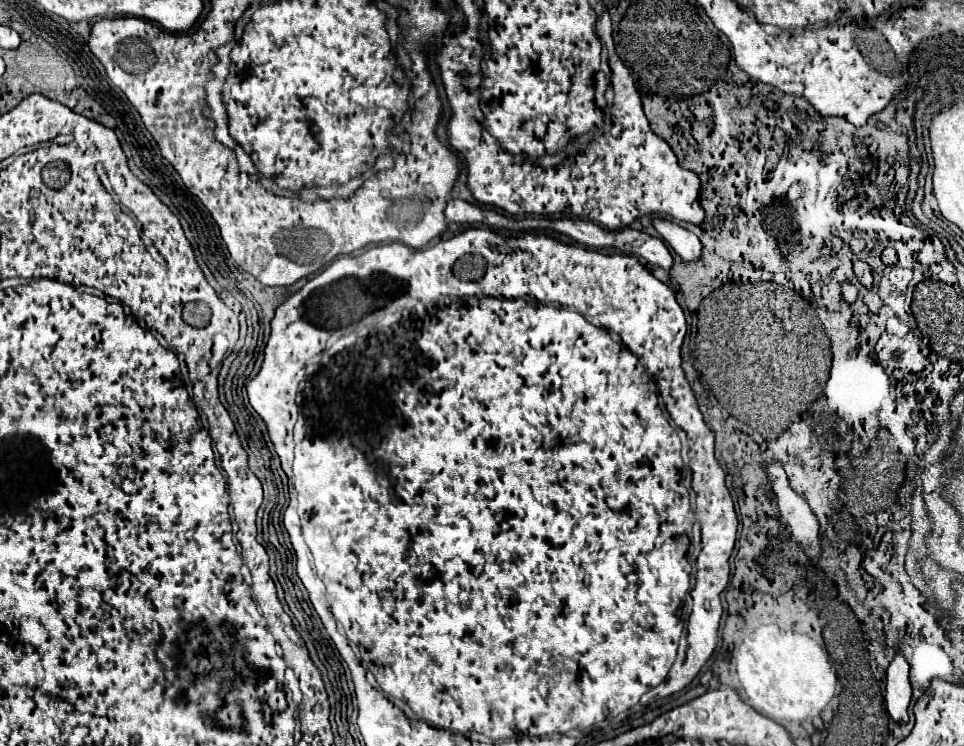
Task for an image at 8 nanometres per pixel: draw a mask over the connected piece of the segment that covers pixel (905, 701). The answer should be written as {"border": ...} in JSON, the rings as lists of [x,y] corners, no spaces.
{"border":[[[898,651],[886,671],[886,697],[884,699],[886,699],[888,715],[900,725],[908,723],[908,705],[912,697],[908,671],[910,671],[910,665],[906,663],[904,655]]]}

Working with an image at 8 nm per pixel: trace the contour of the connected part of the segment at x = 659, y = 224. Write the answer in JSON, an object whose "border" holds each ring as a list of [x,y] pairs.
{"border":[[[654,219],[654,227],[664,237],[664,241],[682,257],[682,261],[692,263],[692,261],[700,259],[702,243],[692,231],[680,227],[678,223],[668,221],[668,219]]]}

